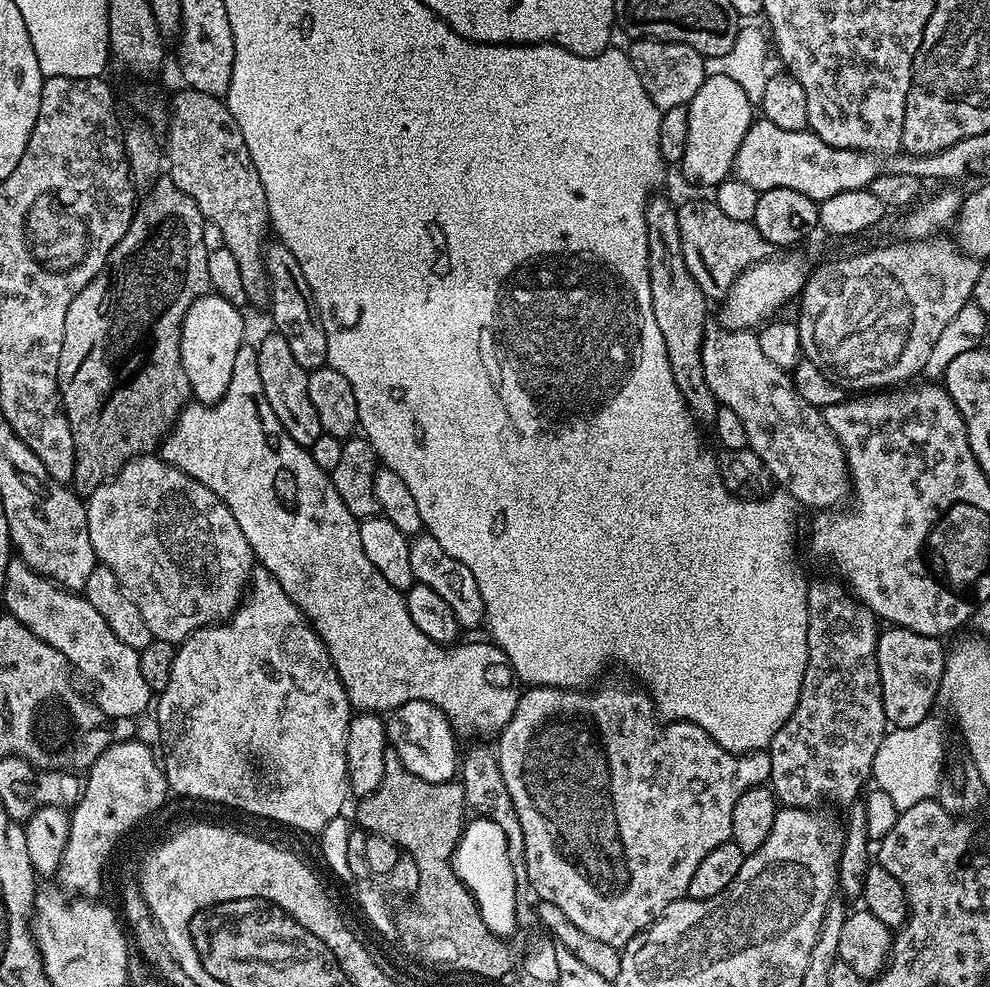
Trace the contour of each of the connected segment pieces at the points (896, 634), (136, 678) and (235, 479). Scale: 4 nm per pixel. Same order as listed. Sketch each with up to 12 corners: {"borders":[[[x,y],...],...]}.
{"borders":[[[888,626],[876,647],[885,721],[917,726],[941,695],[946,648]],[[9,560],[5,609],[92,683],[107,716],[154,693],[83,595]],[[256,348],[160,459],[207,484],[360,712],[430,702],[495,737],[491,642],[422,634],[331,475],[270,410]]]}

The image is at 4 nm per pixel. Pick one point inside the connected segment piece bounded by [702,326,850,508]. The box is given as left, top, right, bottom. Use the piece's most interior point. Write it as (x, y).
(804, 457)

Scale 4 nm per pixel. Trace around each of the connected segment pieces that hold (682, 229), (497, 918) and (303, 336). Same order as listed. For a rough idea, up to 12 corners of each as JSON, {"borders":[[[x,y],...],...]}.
{"borders":[[[711,200],[676,208],[686,270],[722,298],[773,255],[751,222]],[[469,819],[452,869],[501,938],[517,931],[501,826]],[[269,243],[271,327],[308,373],[328,364],[326,330],[298,258]]]}

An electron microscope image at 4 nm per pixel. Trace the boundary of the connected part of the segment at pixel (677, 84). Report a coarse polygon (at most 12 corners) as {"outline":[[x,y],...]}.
{"outline":[[636,38],[626,51],[663,110],[687,106],[705,57],[673,40]]}

